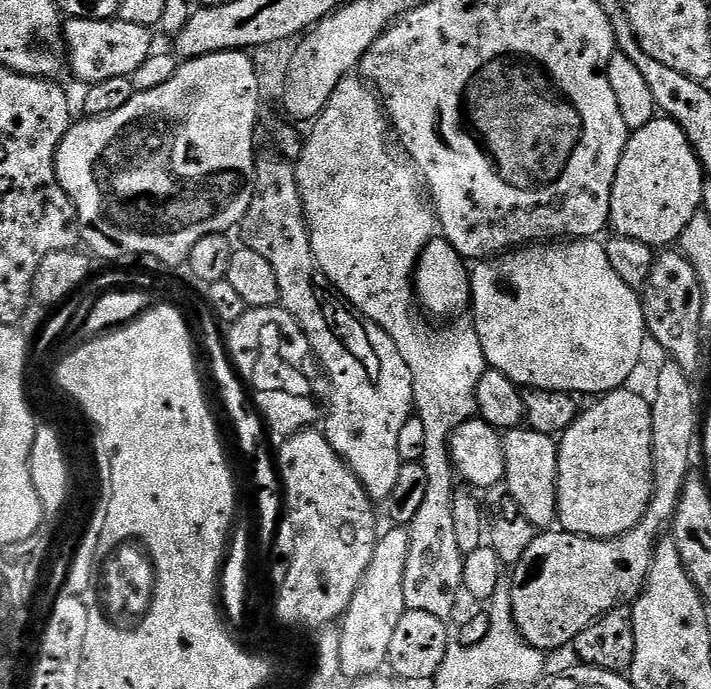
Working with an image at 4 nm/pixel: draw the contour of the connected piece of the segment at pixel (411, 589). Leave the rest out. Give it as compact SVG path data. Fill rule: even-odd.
M430 494L418 510L418 518L407 529L408 557L406 578L402 582L404 607L407 611L422 610L422 614L434 614L441 618L456 608L464 587L464 558L454 534L453 497Z

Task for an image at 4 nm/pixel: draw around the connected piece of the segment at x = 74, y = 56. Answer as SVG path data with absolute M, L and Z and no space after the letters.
M73 17L65 21L62 31L69 71L88 86L106 81L108 78L131 77L154 48L154 34L151 29L126 23L119 18L90 20Z

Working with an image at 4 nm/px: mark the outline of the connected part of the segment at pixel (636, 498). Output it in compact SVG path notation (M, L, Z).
M617 390L599 397L593 403L596 405L585 407L559 437L556 515L559 527L574 536L586 536L589 540L625 536L640 523L652 501L652 405L638 393L628 391Z

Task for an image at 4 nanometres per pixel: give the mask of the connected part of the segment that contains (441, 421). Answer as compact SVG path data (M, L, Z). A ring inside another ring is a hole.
M354 79L344 80L319 119L311 125L312 137L307 137L295 165L296 180L300 183L300 193L304 199L304 219L317 269L326 277L327 283L364 319L386 330L394 346L398 346L402 362L410 366L414 412L426 429L426 454L422 463L429 489L452 488L458 484L458 477L448 454L448 441L454 429L477 415L476 391L478 382L482 382L482 374L489 369L488 360L482 354L482 344L478 342L478 334L471 323L449 323L452 325L442 329L437 340L432 340L431 334L420 325L421 313L414 291L414 273L422 250L434 238L434 220L431 215L428 217L424 213L420 205L422 188L413 165L407 159L399 160L388 141L390 124L381 97L363 79Z

